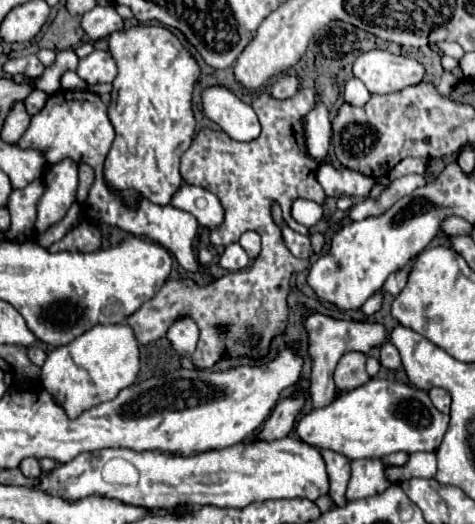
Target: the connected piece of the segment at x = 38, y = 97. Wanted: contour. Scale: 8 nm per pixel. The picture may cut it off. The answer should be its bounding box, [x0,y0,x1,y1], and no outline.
[24,90,48,114]

